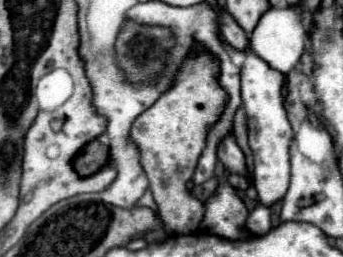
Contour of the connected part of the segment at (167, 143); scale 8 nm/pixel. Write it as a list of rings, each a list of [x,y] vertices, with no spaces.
[[[205,55],[189,59],[189,63],[181,67],[175,85],[141,113],[131,127],[131,139],[139,145],[141,165],[153,189],[157,215],[163,227],[175,235],[195,233],[203,219],[203,203],[187,193],[187,181],[193,177],[205,147],[207,127],[217,121],[217,107],[221,107],[221,91],[217,91],[213,75],[217,75],[213,59],[205,59]]]

